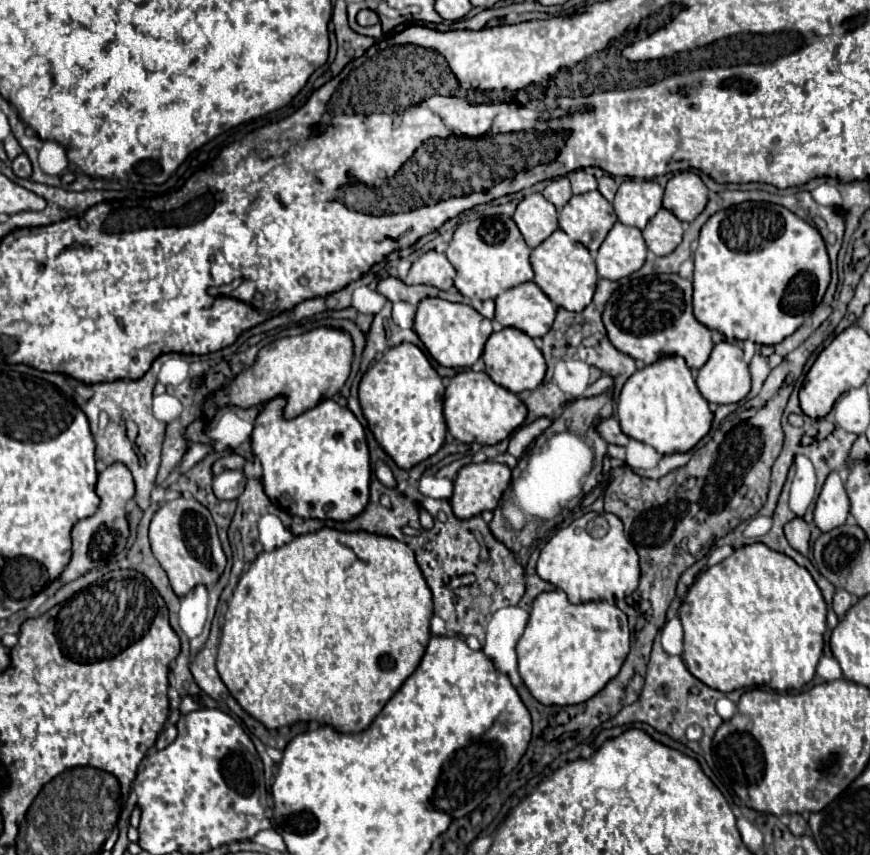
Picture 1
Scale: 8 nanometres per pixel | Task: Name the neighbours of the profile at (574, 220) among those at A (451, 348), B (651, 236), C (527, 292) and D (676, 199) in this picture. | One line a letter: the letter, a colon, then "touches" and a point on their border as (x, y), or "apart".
A: apart
B: apart
C: apart
D: apart

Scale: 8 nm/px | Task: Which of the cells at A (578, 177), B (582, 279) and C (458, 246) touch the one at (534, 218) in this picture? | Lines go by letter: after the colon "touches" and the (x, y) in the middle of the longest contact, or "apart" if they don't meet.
A: apart
B: touches (545, 239)
C: touches (521, 233)

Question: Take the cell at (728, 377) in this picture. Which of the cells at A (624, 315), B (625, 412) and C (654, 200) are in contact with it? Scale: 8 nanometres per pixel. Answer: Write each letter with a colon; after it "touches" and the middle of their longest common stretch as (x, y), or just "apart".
A: touches (707, 359)
B: touches (699, 390)
C: apart

